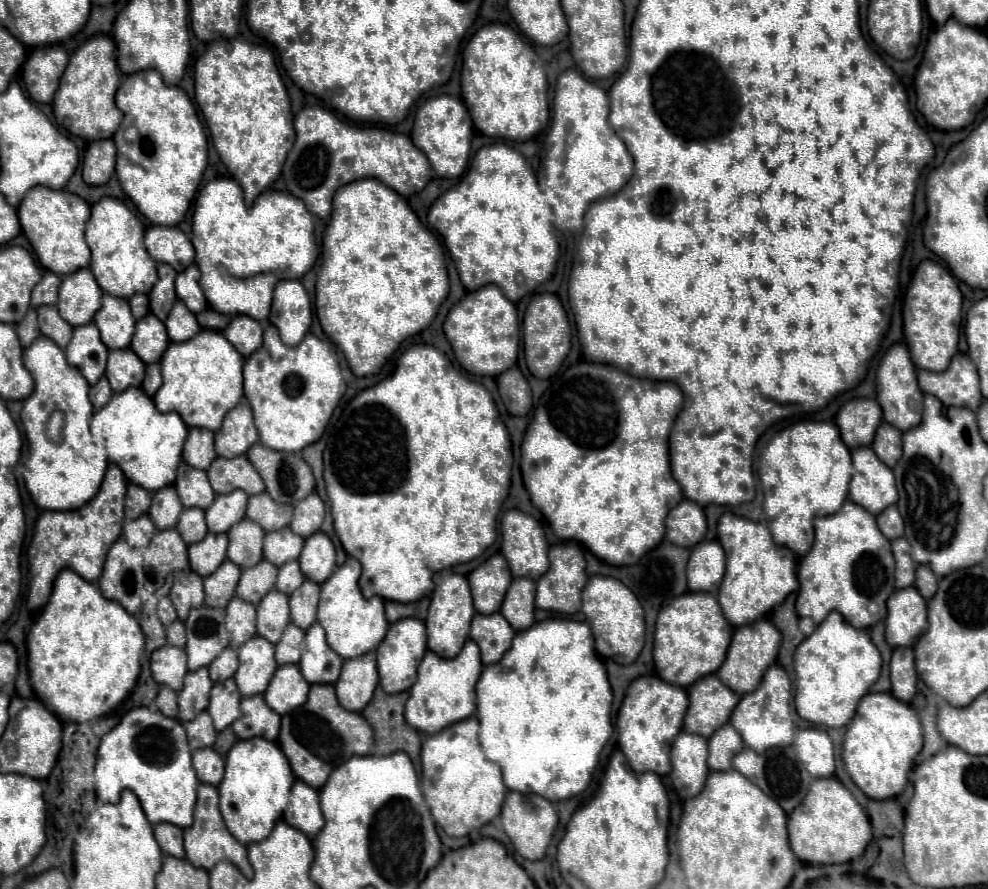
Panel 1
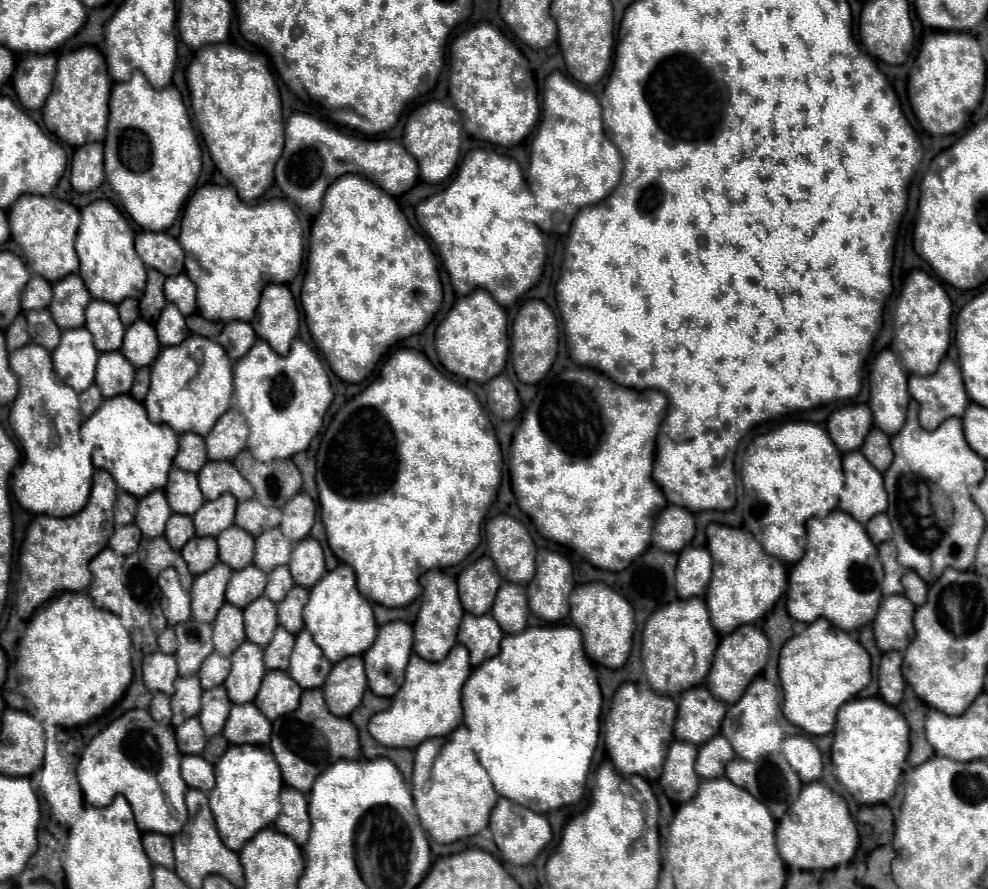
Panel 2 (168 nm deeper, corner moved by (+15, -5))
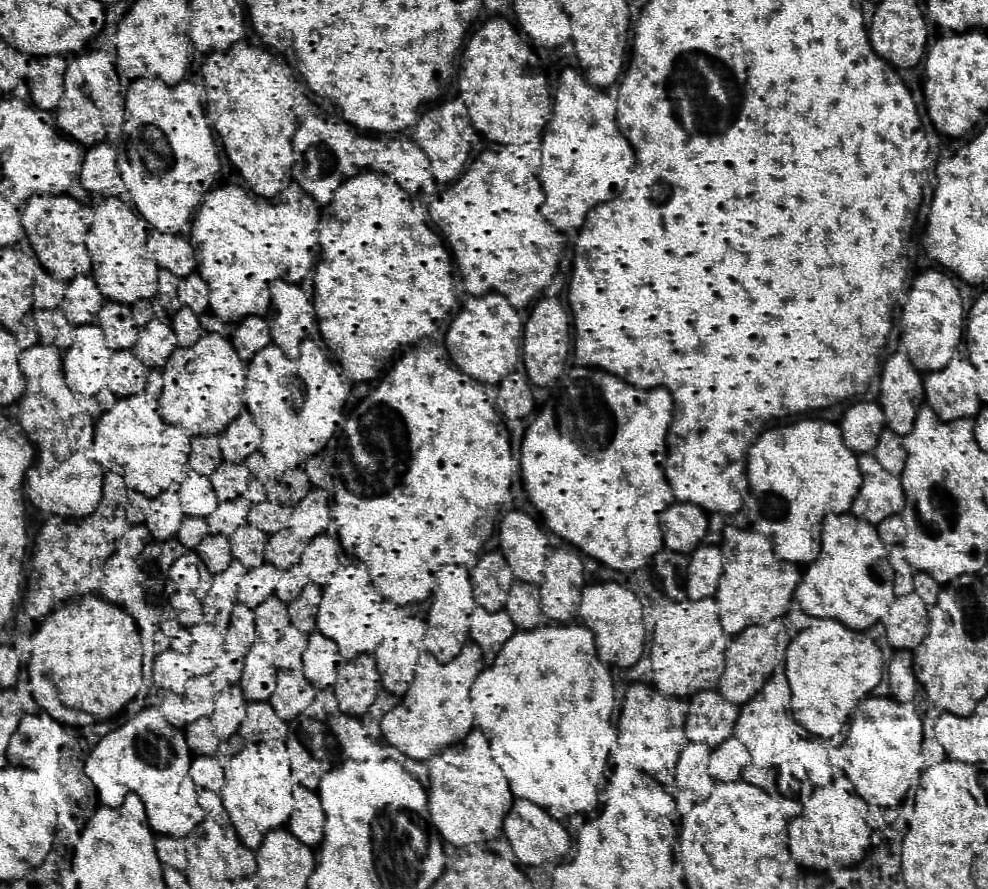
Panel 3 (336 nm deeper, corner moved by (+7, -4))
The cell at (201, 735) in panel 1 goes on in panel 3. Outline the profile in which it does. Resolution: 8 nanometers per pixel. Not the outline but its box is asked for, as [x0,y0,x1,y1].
[186,718,218,756]

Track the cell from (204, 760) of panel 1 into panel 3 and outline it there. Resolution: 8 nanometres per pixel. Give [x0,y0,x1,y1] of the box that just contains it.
[190,756,224,792]

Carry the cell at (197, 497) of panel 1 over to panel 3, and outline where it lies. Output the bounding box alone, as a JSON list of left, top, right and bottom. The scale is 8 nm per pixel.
[178,468,220,518]

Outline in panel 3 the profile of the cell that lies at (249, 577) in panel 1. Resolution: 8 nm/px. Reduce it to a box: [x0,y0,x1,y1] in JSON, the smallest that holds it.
[240,546,279,608]

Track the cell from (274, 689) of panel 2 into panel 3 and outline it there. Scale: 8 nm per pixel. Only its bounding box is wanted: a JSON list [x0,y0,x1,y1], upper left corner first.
[270,670,310,720]

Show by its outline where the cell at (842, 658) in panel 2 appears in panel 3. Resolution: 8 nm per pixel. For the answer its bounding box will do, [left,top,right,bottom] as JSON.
[786,620,883,738]

